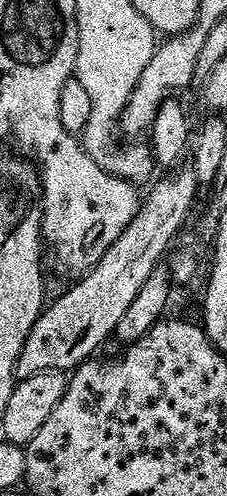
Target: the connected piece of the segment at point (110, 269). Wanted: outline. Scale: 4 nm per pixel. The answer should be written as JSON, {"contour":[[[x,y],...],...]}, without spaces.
{"contour":[[[191,168],[178,169],[173,174],[159,181],[150,192],[148,198],[140,205],[138,216],[134,218],[129,228],[111,245],[109,252],[100,260],[87,275],[84,275],[71,290],[67,291],[55,304],[51,303],[44,309],[42,316],[29,334],[25,348],[18,360],[16,373],[22,379],[31,379],[45,371],[69,372],[78,369],[88,361],[97,348],[111,338],[133,300],[140,294],[141,288],[151,279],[160,265],[159,260],[168,253],[168,246],[178,234],[186,220],[189,210],[195,200],[199,185]]]}

